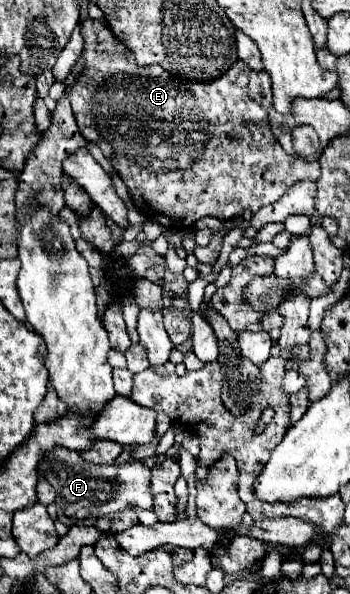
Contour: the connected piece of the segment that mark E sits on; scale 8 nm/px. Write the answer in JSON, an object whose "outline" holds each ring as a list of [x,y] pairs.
{"outline":[[[83,21],[81,35],[85,41],[81,51],[83,69],[69,91],[79,131],[99,145],[147,219],[173,231],[185,231],[207,215],[229,221],[243,211],[257,213],[263,205],[279,201],[293,183],[303,179],[317,181],[321,173],[319,163],[287,155],[271,133],[267,109],[273,97],[271,79],[265,71],[251,71],[245,61],[237,61],[219,79],[195,83],[169,75],[159,65],[139,67],[133,53],[101,21]]]}

